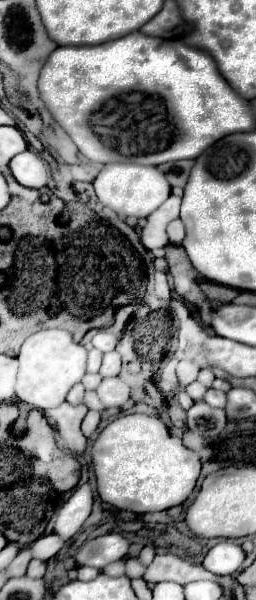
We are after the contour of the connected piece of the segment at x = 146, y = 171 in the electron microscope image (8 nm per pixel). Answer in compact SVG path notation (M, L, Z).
M110 162L96 176L94 188L96 188L98 200L104 206L112 208L122 218L128 218L128 216L146 218L170 196L170 184L166 180L166 174L158 170L158 166L142 166L142 164Z

